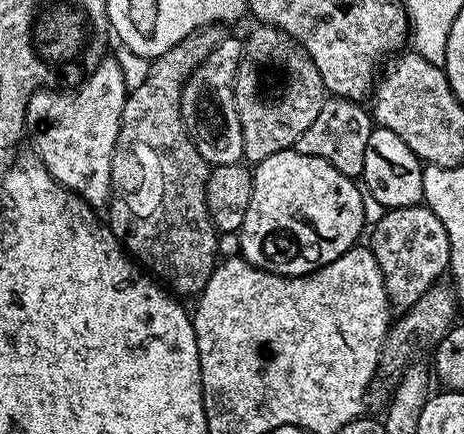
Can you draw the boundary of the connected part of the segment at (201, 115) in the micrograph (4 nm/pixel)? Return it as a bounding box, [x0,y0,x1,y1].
[180,38,244,167]

